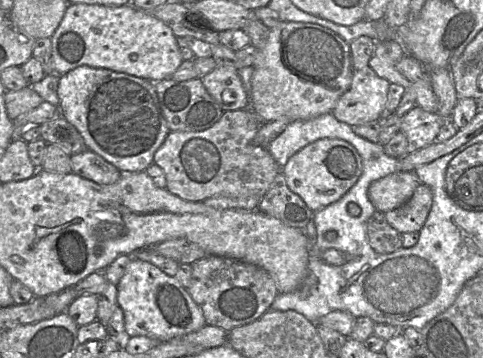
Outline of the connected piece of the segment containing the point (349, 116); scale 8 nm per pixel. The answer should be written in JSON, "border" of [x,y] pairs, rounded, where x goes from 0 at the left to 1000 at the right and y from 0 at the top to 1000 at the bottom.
{"border":[[[745,101],[725,120],[729,226],[720,251],[700,277],[685,313],[700,338],[725,352],[789,332],[789,316],[801,282],[807,232],[799,221],[785,215],[764,182],[776,120],[762,101]]]}

